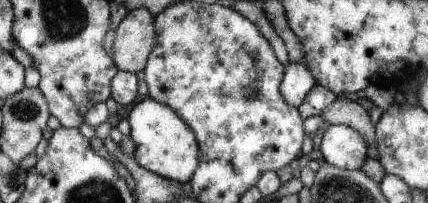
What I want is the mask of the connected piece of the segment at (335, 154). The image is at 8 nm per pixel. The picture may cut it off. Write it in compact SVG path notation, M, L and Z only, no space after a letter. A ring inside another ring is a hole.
M331 125L320 144L323 160L350 171L361 170L366 160L366 142L356 130L345 125Z

